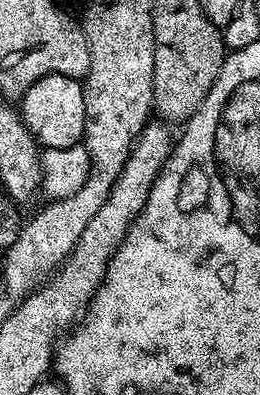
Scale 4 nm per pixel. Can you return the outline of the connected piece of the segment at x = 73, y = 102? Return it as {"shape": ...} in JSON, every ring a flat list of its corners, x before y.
{"shape":[[47,75,34,81,23,99,19,100,18,110,26,129,44,149,66,149,75,147,84,138,86,125,86,101,81,80,65,75]]}

